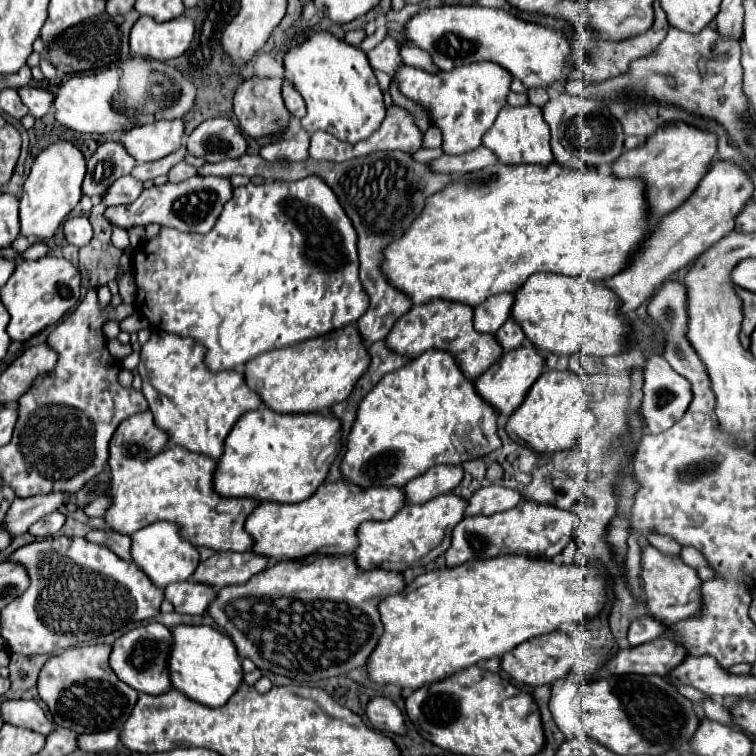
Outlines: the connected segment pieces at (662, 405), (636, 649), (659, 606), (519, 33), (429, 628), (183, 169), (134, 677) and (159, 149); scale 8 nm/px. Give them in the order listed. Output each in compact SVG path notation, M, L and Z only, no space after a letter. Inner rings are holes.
M649 356L647 364L645 364L645 384L643 384L643 404L641 404L641 414L645 420L645 428L651 434L659 434L663 430L667 430L675 420L679 420L689 402L691 402L693 394L691 394L691 386L689 382L679 376L667 362L663 356Z
M661 636L653 642L619 650L607 662L607 668L613 674L657 674L661 678L669 678L669 672L677 668L685 656L685 648Z
M655 546L641 548L641 586L647 596L647 610L667 628L677 620L693 616L701 606L701 580L697 572L687 566L679 556L667 556Z
M429 6L411 16L405 24L405 40L431 54L439 70L453 70L465 62L497 62L521 80L525 88L547 88L555 80L569 78L571 44L567 38L547 26L519 20L517 16L483 6Z
M497 556L489 560L471 560L455 568L433 570L417 576L399 594L387 596L379 604L383 634L367 660L367 676L375 684L395 684L417 690L425 684L449 678L481 660L501 658L517 644L545 632L571 632L583 618L595 616L605 602L603 578L593 578L591 566L561 566L549 560L531 560L527 556Z
M179 162L177 166L173 166L173 168L169 170L167 178L169 178L169 182L183 182L183 180L195 176L195 174L197 174L197 170L195 170L193 166L189 166L189 164L185 164L185 162Z
M149 622L135 630L129 630L113 644L111 652L111 668L113 672L131 688L145 694L165 694L171 690L169 680L169 654L171 654L171 630L161 622Z
M161 120L131 128L121 142L137 162L153 162L181 148L183 136L183 120Z

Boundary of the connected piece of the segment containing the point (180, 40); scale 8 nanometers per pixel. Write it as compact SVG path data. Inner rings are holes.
M141 16L131 30L131 52L143 58L171 60L181 56L195 34L195 22L187 16L179 16L169 22L155 22L149 16Z

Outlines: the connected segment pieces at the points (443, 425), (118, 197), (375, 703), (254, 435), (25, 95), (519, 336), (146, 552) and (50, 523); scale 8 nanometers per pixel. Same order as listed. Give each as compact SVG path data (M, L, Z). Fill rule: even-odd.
M427 350L409 360L403 368L385 374L379 384L361 400L357 418L347 436L347 452L341 460L343 480L359 486L395 486L403 488L409 480L421 476L437 464L463 464L481 458L501 446L497 436L497 412L483 402L471 380L467 380L449 352Z
M123 176L121 180L117 180L109 186L109 192L105 192L105 196L101 196L101 204L105 204L105 206L129 204L129 202L137 200L137 196L141 192L143 192L143 184L139 180L135 180L133 176Z
M373 698L365 706L365 714L375 730L387 734L405 734L405 722L399 708L389 698Z
M265 406L243 414L225 438L223 456L213 472L213 490L227 498L253 498L259 502L303 502L323 484L327 470L341 448L341 424L333 414L277 414Z
M23 86L19 88L19 96L23 100L23 104L29 108L29 114L35 118L41 118L47 114L53 96L41 88L31 88L31 86Z
M507 320L507 322L495 332L495 338L497 338L497 342L501 344L503 352L509 352L509 350L513 350L513 348L519 348L519 346L525 342L523 330L521 330L519 324L515 324L513 320Z
M155 522L155 524L149 524L141 530L137 530L135 534L131 534L131 558L149 576L149 580L157 588L165 588L171 582L189 580L199 564L197 548L193 544L185 542L179 536L177 526L171 522Z
M51 512L49 516L37 520L29 532L35 536L35 538L47 538L47 536L53 536L59 532L59 528L65 524L65 514L63 512Z

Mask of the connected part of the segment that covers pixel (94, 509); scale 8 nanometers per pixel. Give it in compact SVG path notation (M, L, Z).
M97 494L93 500L89 500L89 504L85 504L81 510L89 516L89 518L101 518L105 514L105 510L109 508L111 500L105 494Z

